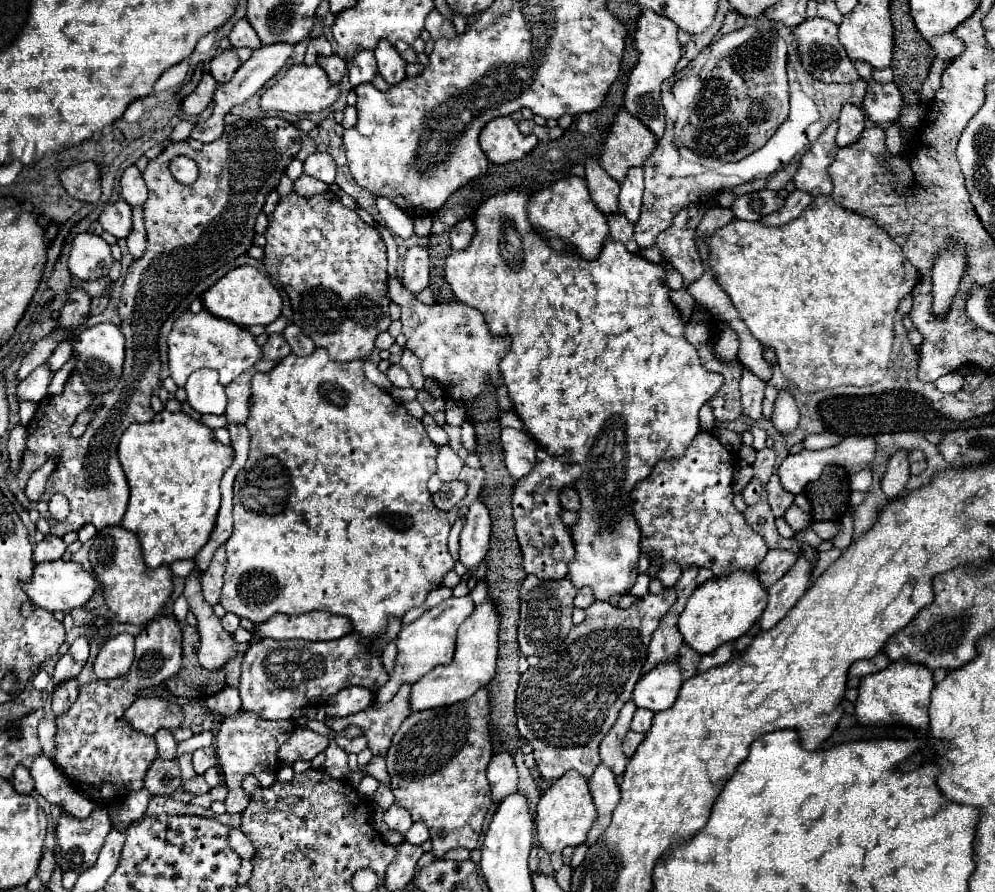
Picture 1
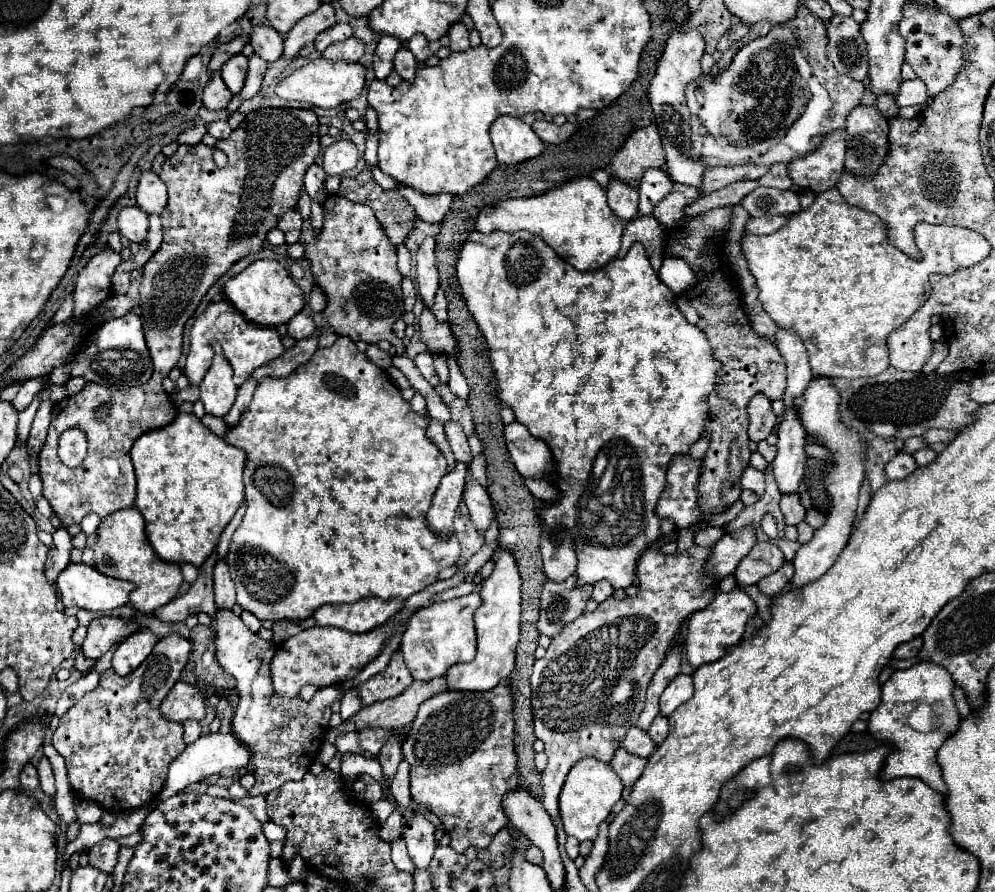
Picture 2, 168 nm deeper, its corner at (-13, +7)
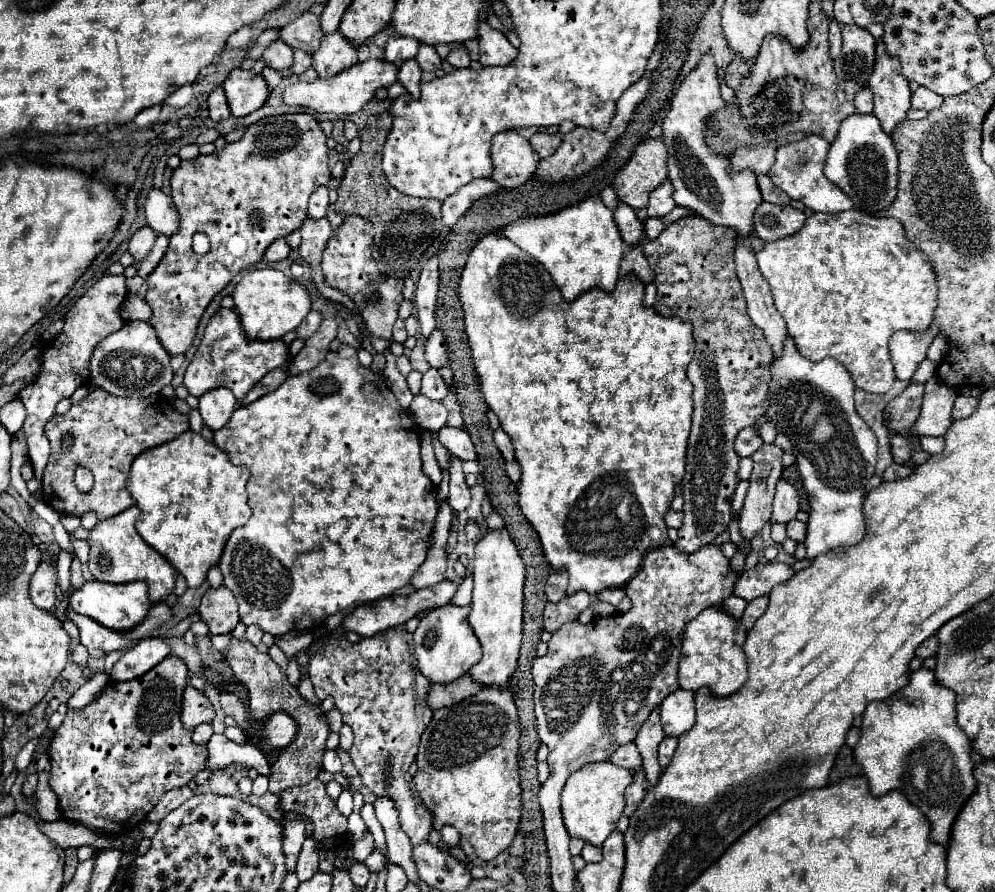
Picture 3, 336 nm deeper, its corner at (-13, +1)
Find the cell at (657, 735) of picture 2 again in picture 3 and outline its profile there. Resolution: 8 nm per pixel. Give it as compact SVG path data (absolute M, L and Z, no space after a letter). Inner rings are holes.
M664 738L662 744L660 744L660 750L658 750L658 760L660 760L660 766L666 768L670 764L670 758L674 756L674 750L676 750L676 738Z

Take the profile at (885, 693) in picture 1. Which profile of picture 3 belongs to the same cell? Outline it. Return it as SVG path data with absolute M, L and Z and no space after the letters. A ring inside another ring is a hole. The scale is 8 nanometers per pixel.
M920 668L910 674L910 682L900 690L900 698L872 701L866 707L862 720L862 738L854 748L856 762L868 780L870 792L874 796L884 796L892 790L902 792L930 822L930 840L948 846L950 826L954 826L954 816L966 804L966 798L974 794L974 760L968 736L956 726L956 694L940 686L934 672Z

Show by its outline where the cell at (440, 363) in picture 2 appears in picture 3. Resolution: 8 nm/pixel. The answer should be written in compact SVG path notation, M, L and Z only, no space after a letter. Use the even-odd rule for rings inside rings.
M434 330L432 336L426 340L426 360L434 368L446 366L446 348L444 348L444 338L440 330Z

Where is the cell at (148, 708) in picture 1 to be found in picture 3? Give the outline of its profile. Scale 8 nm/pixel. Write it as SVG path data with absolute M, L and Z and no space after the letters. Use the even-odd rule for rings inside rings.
M186 686L184 690L184 702L182 702L182 724L186 728L194 728L202 722L212 722L216 716L210 700L206 698L204 692L192 688L192 686Z

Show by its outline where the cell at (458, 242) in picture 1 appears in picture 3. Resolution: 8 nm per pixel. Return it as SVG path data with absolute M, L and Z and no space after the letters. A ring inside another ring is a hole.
M598 196L586 198L580 204L550 216L526 216L508 224L502 234L550 272L554 284L562 292L562 298L568 302L574 302L574 298L592 288L612 292L620 278L618 270L626 246L612 218L612 210L608 210Z

